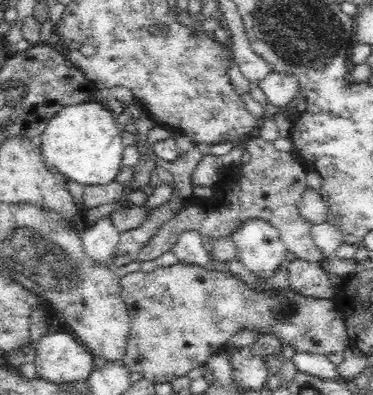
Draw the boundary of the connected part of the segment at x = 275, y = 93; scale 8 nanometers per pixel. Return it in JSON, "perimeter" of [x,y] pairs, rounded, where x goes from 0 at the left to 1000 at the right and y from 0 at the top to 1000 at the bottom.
{"perimeter":[[[727,182],[697,205],[692,220],[732,268],[786,266],[802,238],[796,195],[759,182]]]}

